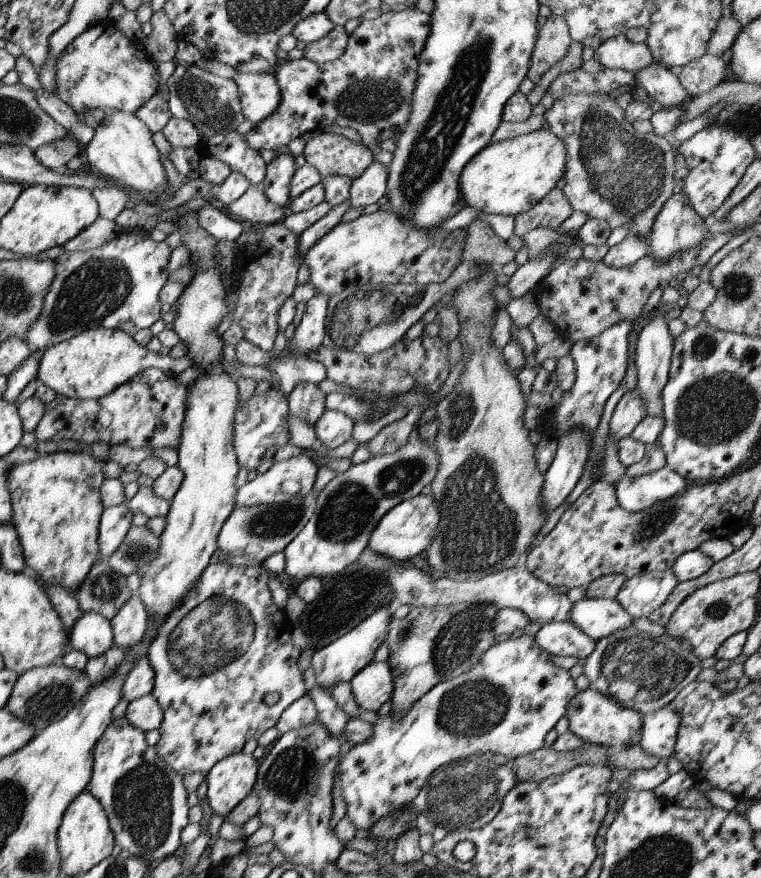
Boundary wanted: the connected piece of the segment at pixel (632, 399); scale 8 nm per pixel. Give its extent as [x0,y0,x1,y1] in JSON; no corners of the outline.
[609,389,644,444]

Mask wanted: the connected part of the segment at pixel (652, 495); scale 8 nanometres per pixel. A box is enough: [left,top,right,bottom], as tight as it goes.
[614,465,687,512]

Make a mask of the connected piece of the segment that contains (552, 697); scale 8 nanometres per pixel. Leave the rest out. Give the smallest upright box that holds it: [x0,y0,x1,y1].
[337,636,578,832]

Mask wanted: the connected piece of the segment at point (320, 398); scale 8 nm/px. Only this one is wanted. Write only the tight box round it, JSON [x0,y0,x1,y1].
[286,382,325,426]

